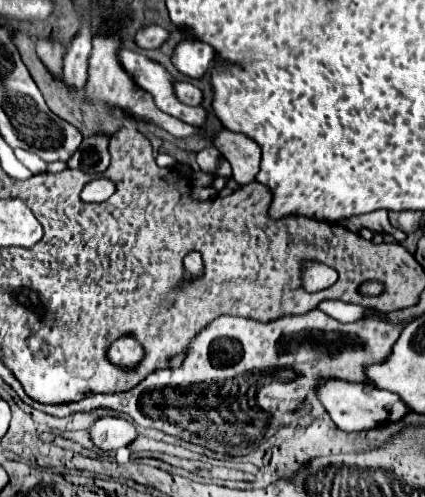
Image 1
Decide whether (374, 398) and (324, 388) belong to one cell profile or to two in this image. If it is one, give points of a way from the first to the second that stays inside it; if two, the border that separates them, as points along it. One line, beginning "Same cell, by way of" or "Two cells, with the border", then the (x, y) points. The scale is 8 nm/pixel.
Same cell, by way of (348, 397)

